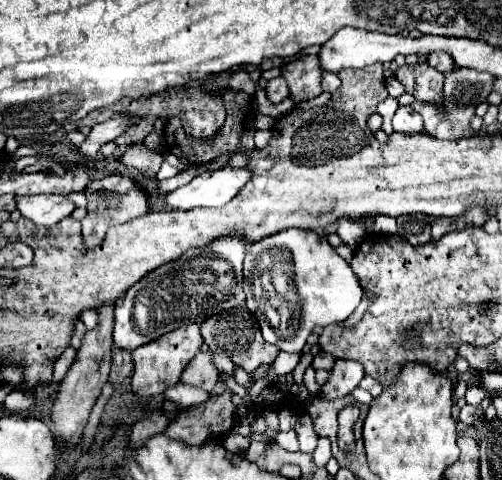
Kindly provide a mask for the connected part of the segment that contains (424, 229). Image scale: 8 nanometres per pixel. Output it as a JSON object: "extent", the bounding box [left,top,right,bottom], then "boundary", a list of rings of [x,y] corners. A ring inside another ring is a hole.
{"extent":[398,215,430,245],"boundary":[[[400,215],[398,235],[402,235],[412,245],[422,245],[430,241],[430,219],[428,215]]]}

